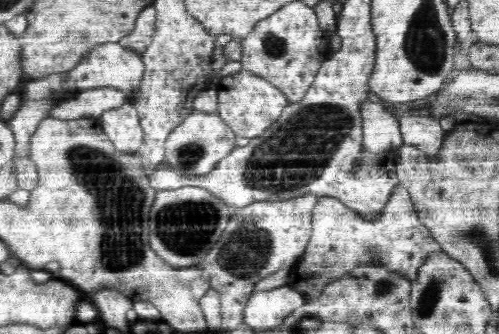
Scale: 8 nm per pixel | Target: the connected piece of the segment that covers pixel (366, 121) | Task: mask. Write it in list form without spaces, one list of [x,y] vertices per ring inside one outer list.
[[[366,99],[361,102],[364,149],[372,152],[396,150],[404,143],[400,134],[399,120],[392,116],[381,103]]]

